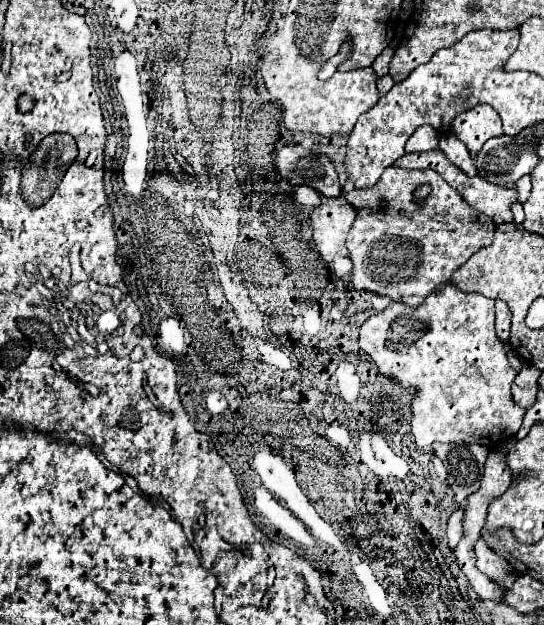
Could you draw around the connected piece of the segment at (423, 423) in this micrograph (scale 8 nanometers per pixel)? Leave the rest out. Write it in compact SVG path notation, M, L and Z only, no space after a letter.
M445 285L441 287L441 293L431 293L425 303L421 303L419 307L409 307L409 305L403 305L403 303L395 303L393 301L393 311L387 311L387 307L383 311L375 311L375 309L365 309L365 311L359 311L359 291L349 291L349 295L345 299L341 299L333 309L331 309L331 315L337 323L337 329L341 329L341 335L343 335L343 341L349 341L349 337L353 339L353 343L359 339L359 347L363 347L363 351L377 363L379 371L387 377L393 377L395 381L401 381L403 385L407 387L417 387L417 397L411 401L411 409L413 409L413 421L411 421L411 429L413 429L413 439L419 447L431 447L433 443L437 441L443 441L443 443L499 443L501 439L507 441L509 437L513 437L521 423L523 423L523 417L525 417L525 409L517 407L517 403L513 401L513 395L511 395L511 385L515 381L515 375L517 371L509 365L507 361L507 353L503 351L503 345L501 341L497 339L495 333L495 309L493 309L495 301L493 299L487 299L487 297L479 293L465 293L459 290L455 285Z

